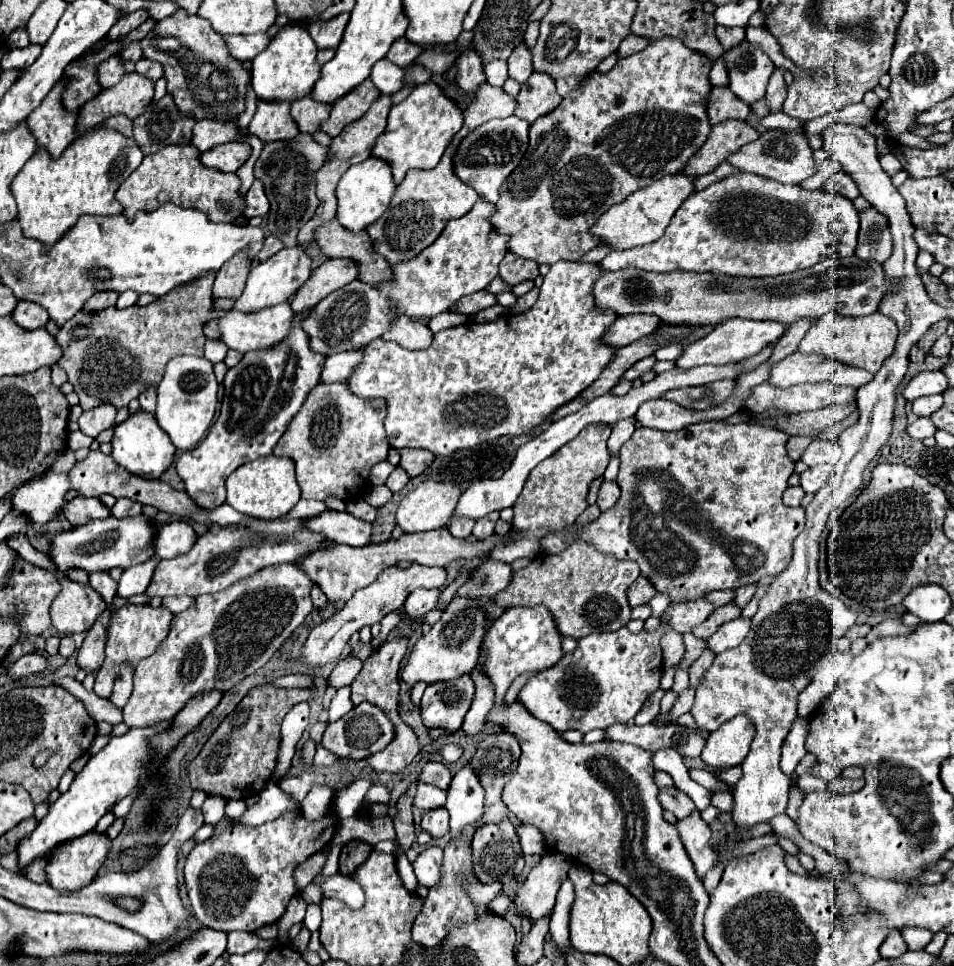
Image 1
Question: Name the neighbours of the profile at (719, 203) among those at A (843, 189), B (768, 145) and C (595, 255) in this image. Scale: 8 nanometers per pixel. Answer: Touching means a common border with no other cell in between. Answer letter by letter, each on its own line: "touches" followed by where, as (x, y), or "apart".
A: touches (835, 194)
B: touches (770, 178)
C: touches (604, 256)

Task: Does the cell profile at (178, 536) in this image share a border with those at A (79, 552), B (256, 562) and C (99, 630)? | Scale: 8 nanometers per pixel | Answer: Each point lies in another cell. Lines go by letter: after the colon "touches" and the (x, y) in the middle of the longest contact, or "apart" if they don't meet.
A: touches (152, 541)
B: touches (181, 553)
C: apart

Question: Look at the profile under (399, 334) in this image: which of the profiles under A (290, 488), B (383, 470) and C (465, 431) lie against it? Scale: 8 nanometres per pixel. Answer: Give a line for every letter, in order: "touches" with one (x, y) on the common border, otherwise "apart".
A: apart
B: apart
C: touches (407, 347)

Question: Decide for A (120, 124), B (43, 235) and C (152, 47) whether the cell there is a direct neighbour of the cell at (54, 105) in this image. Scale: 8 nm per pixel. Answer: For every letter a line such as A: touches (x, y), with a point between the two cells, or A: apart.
A: apart
B: touches (59, 155)
C: apart

